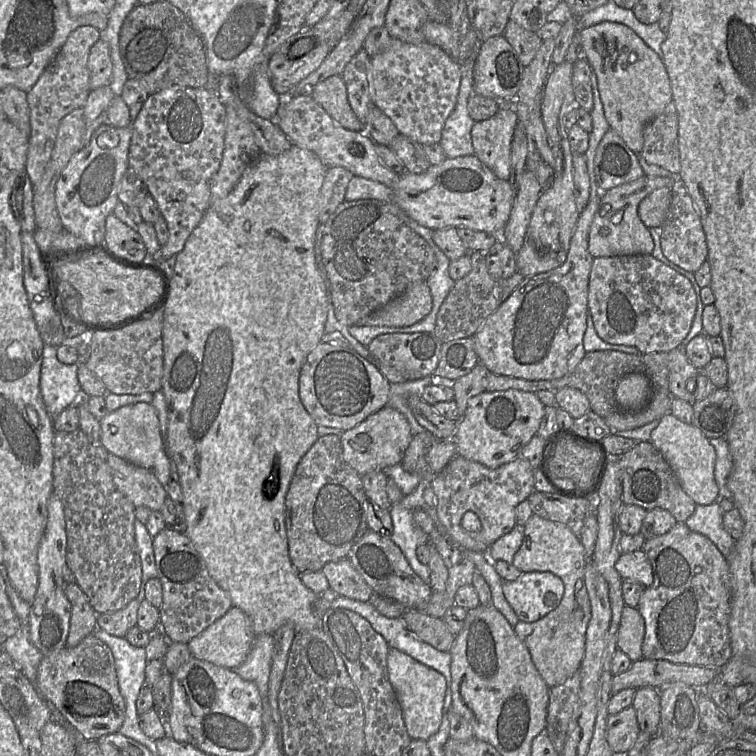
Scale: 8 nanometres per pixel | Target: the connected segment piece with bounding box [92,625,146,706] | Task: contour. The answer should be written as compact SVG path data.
M97 625L92 634L110 648L114 658L120 693L125 700L126 706L135 706L140 690L144 686L145 647L135 647L124 637L110 635Z

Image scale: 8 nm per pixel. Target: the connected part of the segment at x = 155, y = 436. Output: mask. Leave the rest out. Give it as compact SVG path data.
M139 402L109 412L100 421L101 445L109 453L152 472L162 485L171 480L170 457L163 442L157 411L151 403Z

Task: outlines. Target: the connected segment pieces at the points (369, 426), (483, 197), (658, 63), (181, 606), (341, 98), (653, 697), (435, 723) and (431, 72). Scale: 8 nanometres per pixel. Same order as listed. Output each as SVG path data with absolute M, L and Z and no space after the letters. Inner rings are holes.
M385 406L340 435L343 458L359 475L400 464L413 434L408 421L396 409Z
M476 156L446 158L423 173L404 171L393 188L397 205L414 221L433 231L464 227L501 235L515 199L513 182L498 178Z
M600 22L581 28L584 59L592 67L605 118L636 154L643 147L643 129L660 115L672 100L670 81L661 58L629 27L617 22Z
M164 528L153 538L157 579L161 582L163 594L162 604L158 608L159 627L168 642L187 643L222 617L232 607L232 602L228 594L210 576L203 559L185 532Z
M333 75L317 84L312 97L342 127L350 131L364 131L365 126L351 108L347 88L341 75Z
M648 686L636 690L631 705L635 709L640 732L658 735L660 700L660 690L657 688Z
M390 648L388 651L387 671L389 681L402 709L407 733L412 740L428 741L439 730L442 722L446 692L445 677L395 648Z
M391 39L389 46L370 58L372 66L371 96L373 104L385 113L402 134L422 146L439 143L446 119L455 110L461 84L461 65L441 47L425 40L410 44Z

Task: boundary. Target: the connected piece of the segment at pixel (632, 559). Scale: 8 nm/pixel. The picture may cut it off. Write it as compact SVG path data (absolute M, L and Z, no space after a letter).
M642 549L621 554L615 568L625 581L635 581L645 587L653 582L652 566Z

